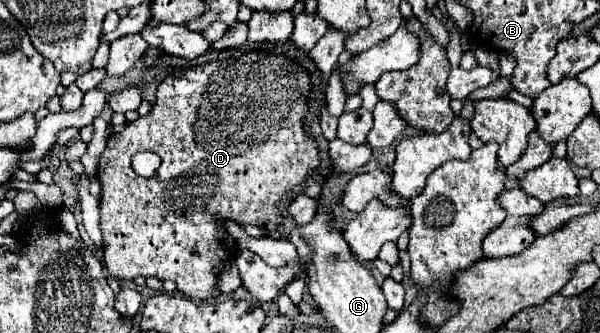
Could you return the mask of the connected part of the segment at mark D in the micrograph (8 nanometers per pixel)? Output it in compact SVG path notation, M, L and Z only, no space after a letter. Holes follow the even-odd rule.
M247 51L237 59L219 59L219 61L211 61L199 67L175 67L171 71L171 75L167 75L155 93L155 105L153 109L145 115L139 117L137 121L127 123L127 127L121 133L113 133L107 139L107 147L99 159L97 165L97 179L101 183L101 199L99 199L99 209L101 209L101 233L103 233L103 259L105 259L105 267L107 271L123 281L133 281L135 277L143 275L143 277L159 277L159 279L171 279L177 283L179 291L187 297L187 299L201 299L201 301L209 301L213 297L219 295L219 291L215 289L215 281L219 277L219 273L237 257L237 245L235 239L225 231L225 227L219 227L213 223L213 215L219 215L221 219L233 219L239 225L267 225L267 223L275 223L281 225L283 223L283 215L281 215L281 199L293 191L295 187L299 187L301 183L305 183L315 171L319 171L319 147L317 141L305 131L305 115L309 111L309 95L313 91L313 83L311 83L311 75L309 71L305 71L297 61L289 59L287 55L277 55L273 51ZM137 151L151 151L155 155L161 157L161 167L157 169L155 175L151 177L141 177L135 173L135 169L131 167L131 159Z

